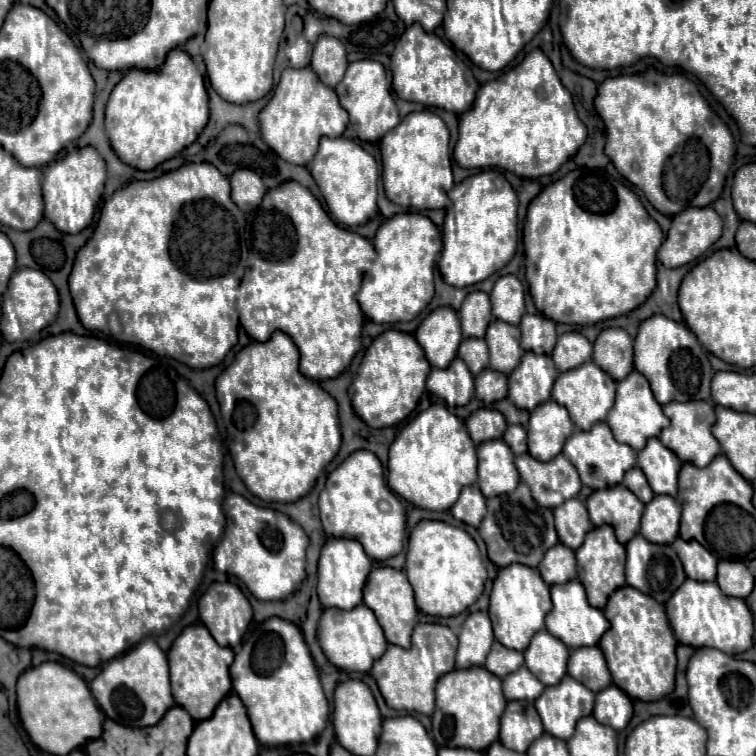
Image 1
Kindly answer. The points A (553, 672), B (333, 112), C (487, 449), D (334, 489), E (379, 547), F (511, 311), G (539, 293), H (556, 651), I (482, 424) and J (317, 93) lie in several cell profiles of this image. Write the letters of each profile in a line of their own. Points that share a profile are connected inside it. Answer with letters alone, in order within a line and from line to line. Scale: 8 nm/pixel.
A H
B J
C
D E
F
G
I

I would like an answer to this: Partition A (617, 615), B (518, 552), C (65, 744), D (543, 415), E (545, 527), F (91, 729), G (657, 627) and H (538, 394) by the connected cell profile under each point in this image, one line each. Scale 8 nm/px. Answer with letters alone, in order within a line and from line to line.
A G
B E
C F
D
H

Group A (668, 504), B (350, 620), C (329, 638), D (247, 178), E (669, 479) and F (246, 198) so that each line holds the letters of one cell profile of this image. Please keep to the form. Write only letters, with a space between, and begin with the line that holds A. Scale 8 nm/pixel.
A
B C
D F
E

